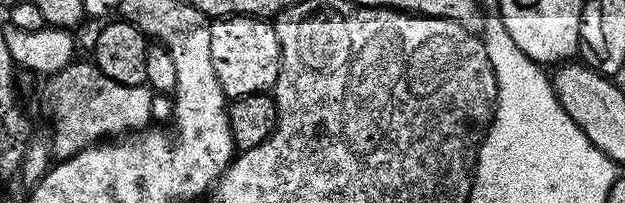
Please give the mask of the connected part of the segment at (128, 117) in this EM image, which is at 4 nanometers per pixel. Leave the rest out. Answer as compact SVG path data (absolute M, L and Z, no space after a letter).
M75 59L46 81L43 101L53 125L49 142L50 156L54 160L65 161L89 145L144 130L152 120L154 93L148 86L117 83L90 60Z

